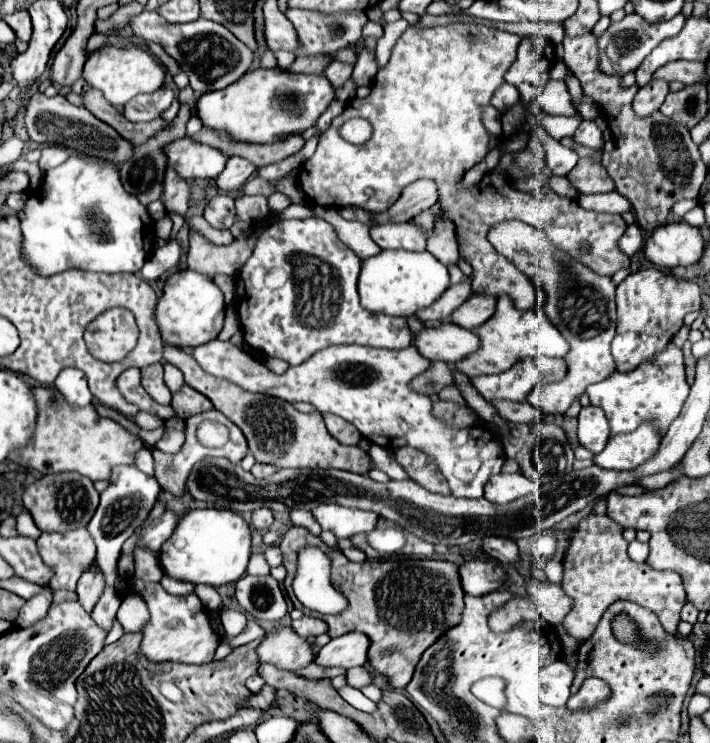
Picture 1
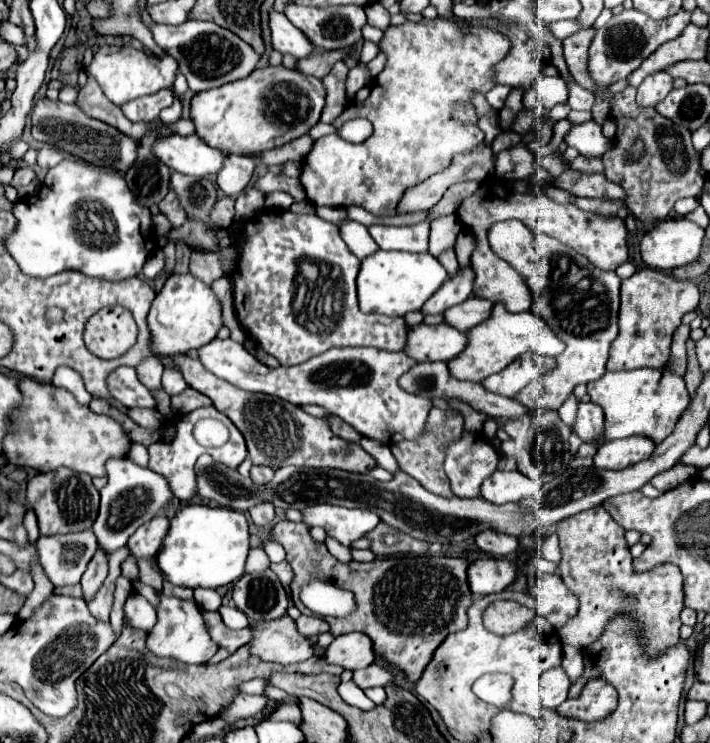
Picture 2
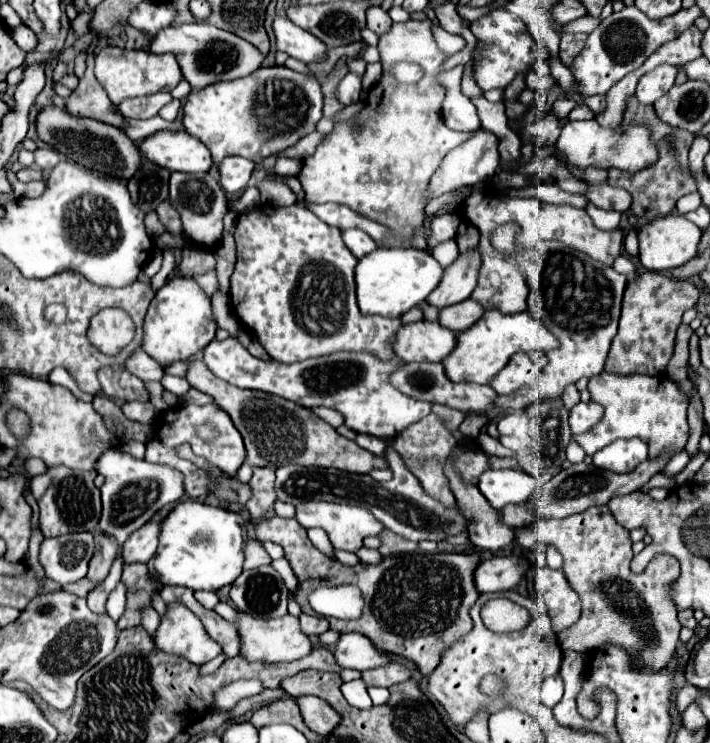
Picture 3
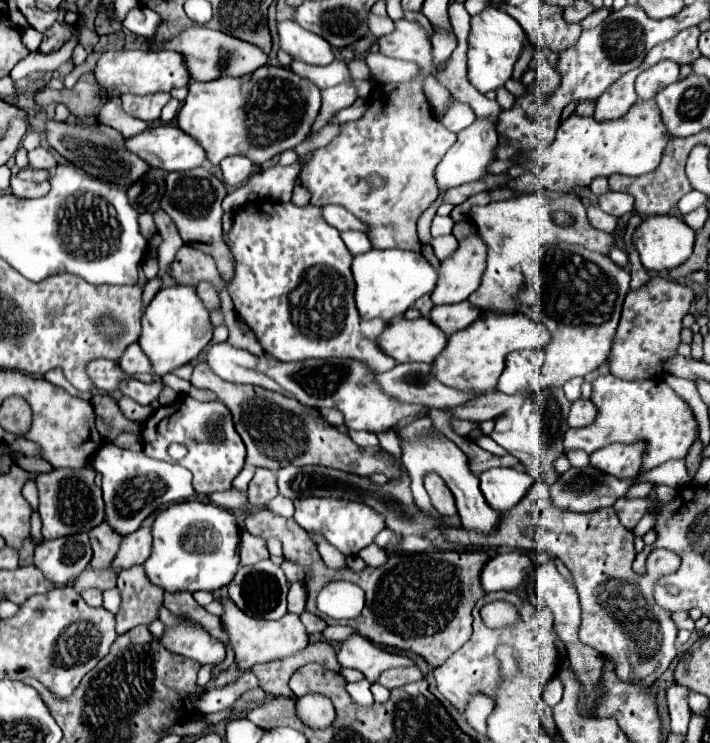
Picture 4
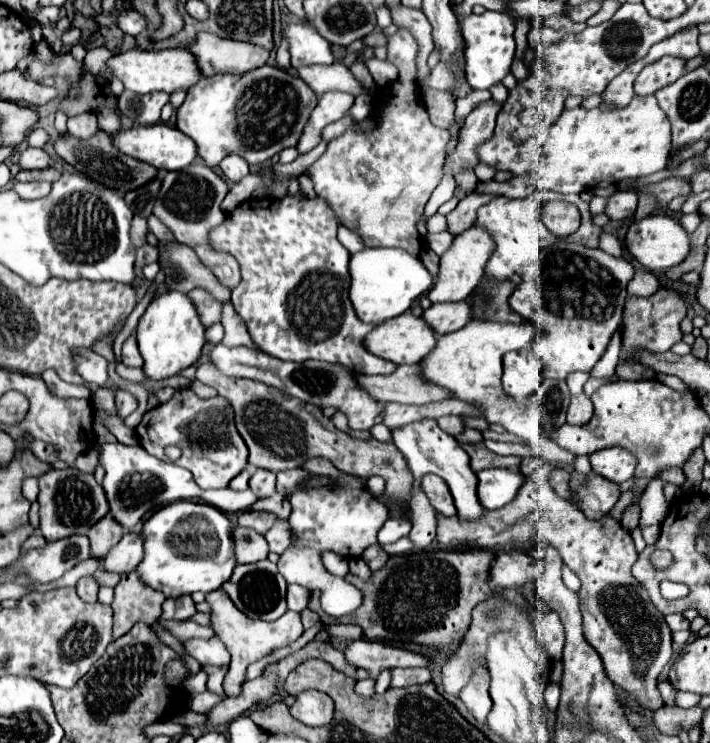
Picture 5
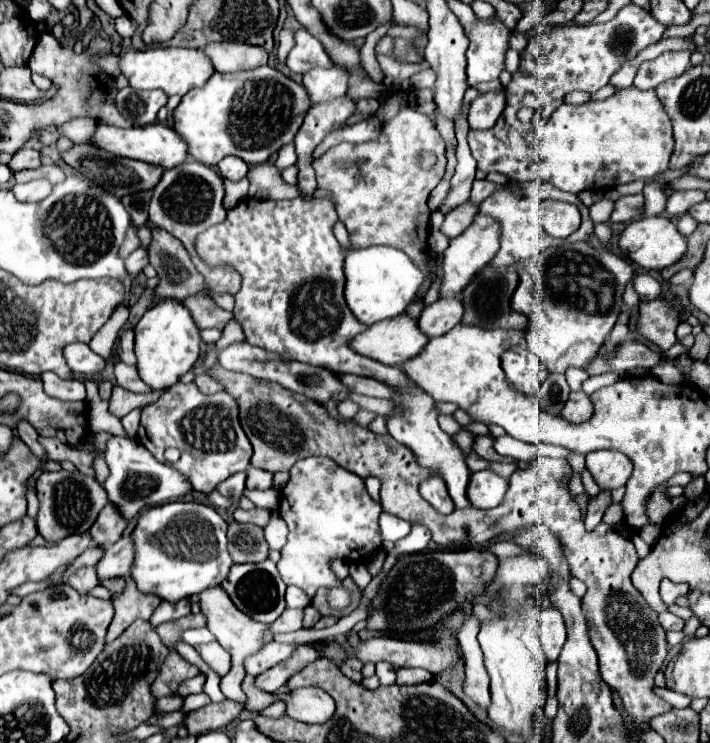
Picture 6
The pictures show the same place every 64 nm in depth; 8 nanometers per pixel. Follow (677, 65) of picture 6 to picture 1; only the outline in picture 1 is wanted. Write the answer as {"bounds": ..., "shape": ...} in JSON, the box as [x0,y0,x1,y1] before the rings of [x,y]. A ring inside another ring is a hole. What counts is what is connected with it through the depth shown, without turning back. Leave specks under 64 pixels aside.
{"bounds":[632,80,668,118],"shape":[[[664,80],[648,82],[646,86],[638,88],[638,94],[634,96],[632,108],[640,118],[648,118],[660,110],[666,94],[668,94],[668,82],[664,82]]]}

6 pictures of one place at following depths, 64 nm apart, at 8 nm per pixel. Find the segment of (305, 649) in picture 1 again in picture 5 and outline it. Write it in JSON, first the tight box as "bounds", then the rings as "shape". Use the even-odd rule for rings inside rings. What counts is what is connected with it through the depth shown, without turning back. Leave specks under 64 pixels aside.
{"bounds":[206,590,304,696],"shape":[[[222,590],[210,592],[206,594],[206,602],[212,606],[212,628],[216,632],[216,636],[226,644],[232,662],[230,662],[230,670],[224,678],[224,692],[230,696],[238,696],[238,684],[244,680],[246,676],[246,668],[256,662],[262,660],[264,656],[272,654],[274,650],[286,648],[292,642],[296,642],[302,634],[304,634],[304,626],[300,622],[300,614],[298,612],[286,612],[280,620],[276,622],[264,622],[264,620],[252,620],[248,616],[244,616],[244,612],[240,612],[232,600],[228,600],[228,594],[224,594]]]}

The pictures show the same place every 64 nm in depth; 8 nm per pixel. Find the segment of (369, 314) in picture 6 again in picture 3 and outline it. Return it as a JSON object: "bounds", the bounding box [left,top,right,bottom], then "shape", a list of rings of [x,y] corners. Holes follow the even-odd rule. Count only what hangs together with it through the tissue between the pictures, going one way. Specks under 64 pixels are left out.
{"bounds":[356,248,444,318],"shape":[[[382,248],[358,260],[356,266],[356,292],[362,314],[378,314],[386,318],[400,318],[410,308],[418,306],[440,284],[444,268],[432,254],[404,248]]]}

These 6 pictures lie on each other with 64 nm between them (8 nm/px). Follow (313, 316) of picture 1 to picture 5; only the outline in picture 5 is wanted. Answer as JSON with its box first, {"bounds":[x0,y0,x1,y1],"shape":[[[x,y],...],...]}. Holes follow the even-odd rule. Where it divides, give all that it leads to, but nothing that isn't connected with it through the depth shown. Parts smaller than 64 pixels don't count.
{"bounds":[212,198,396,374],"shape":[[[260,198],[242,202],[218,228],[212,230],[212,248],[232,254],[242,272],[240,284],[232,290],[232,304],[248,326],[248,332],[258,348],[280,360],[304,362],[324,360],[340,362],[358,374],[392,374],[396,364],[374,356],[366,350],[364,338],[376,324],[364,324],[348,298],[350,292],[350,252],[336,238],[336,220],[332,208],[320,198],[294,200],[294,198]]]}

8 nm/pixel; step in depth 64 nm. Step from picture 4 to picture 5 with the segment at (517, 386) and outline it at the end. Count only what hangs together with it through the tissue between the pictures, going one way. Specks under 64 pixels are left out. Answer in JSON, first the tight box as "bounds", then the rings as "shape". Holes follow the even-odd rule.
{"bounds":[502,350,542,400],"shape":[[[516,350],[504,356],[502,388],[508,396],[524,400],[538,390],[540,380],[542,364],[540,358],[532,354],[532,350]]]}

